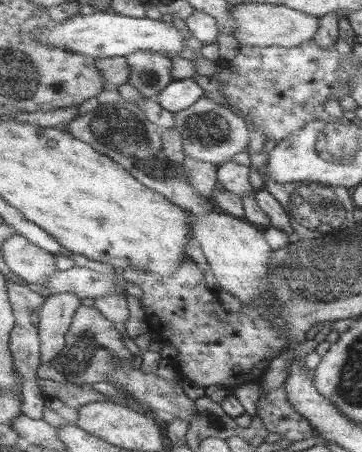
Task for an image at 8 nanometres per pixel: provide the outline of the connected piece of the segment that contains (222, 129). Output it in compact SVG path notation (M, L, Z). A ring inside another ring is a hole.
M201 98L193 107L176 113L177 125L184 135L185 153L192 158L223 165L237 153L247 151L253 137L252 129L245 117L237 110L217 103L210 98Z

